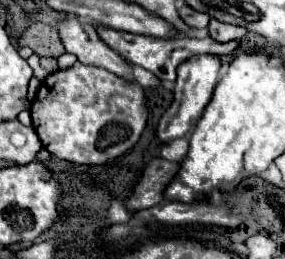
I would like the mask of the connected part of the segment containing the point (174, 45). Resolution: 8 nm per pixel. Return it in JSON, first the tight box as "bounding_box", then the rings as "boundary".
{"bounding_box":[95,27,241,81],"boundary":[[[95,27],[95,31],[101,37],[101,41],[105,41],[113,51],[117,51],[129,63],[145,67],[147,71],[151,71],[161,81],[175,81],[177,67],[185,59],[191,59],[195,55],[203,55],[203,53],[211,53],[211,55],[233,55],[241,47],[241,43],[237,43],[237,41],[219,43],[219,41],[215,41],[211,37],[205,37],[205,39],[191,39],[191,37],[159,39],[159,37],[147,37],[147,35],[133,35],[133,33],[127,33],[127,31],[115,31],[115,29],[109,29],[109,27]]]}

